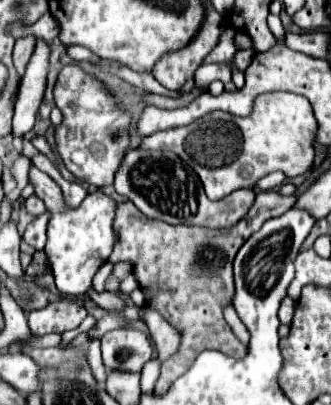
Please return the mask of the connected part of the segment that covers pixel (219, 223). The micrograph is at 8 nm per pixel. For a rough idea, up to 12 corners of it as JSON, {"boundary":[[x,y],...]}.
{"boundary":[[128,151],[116,191],[146,217],[226,229],[256,199],[210,201],[168,151]]}

